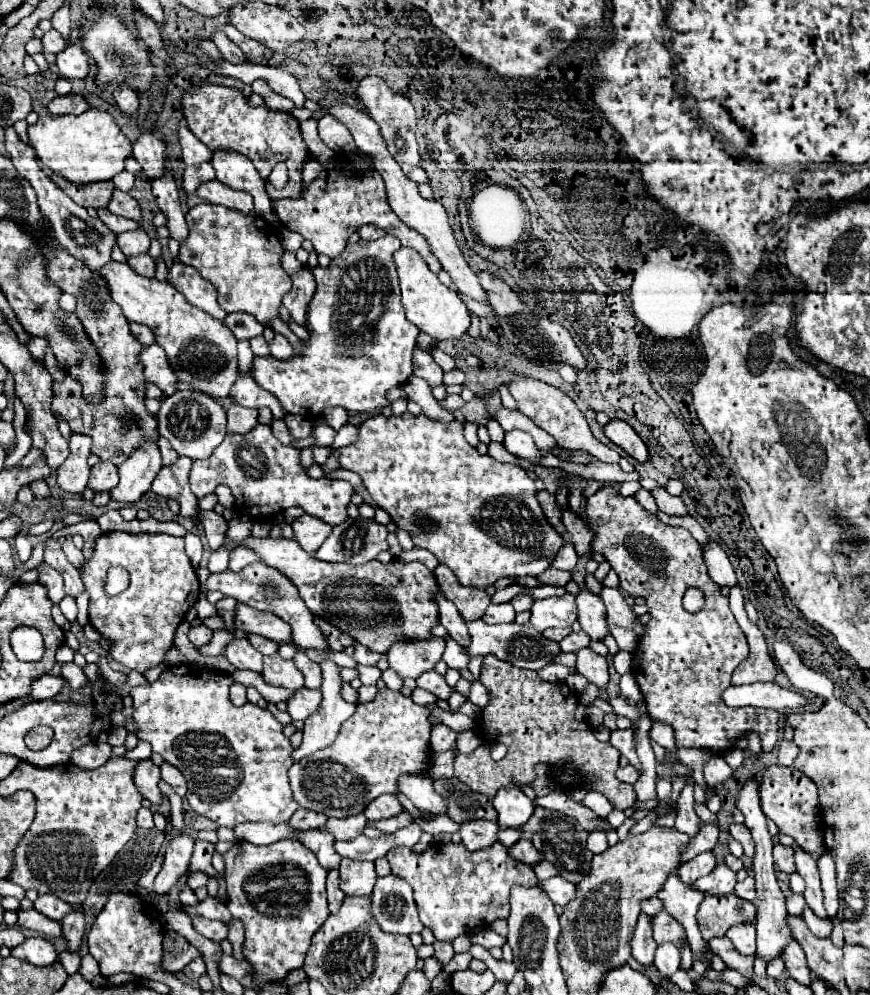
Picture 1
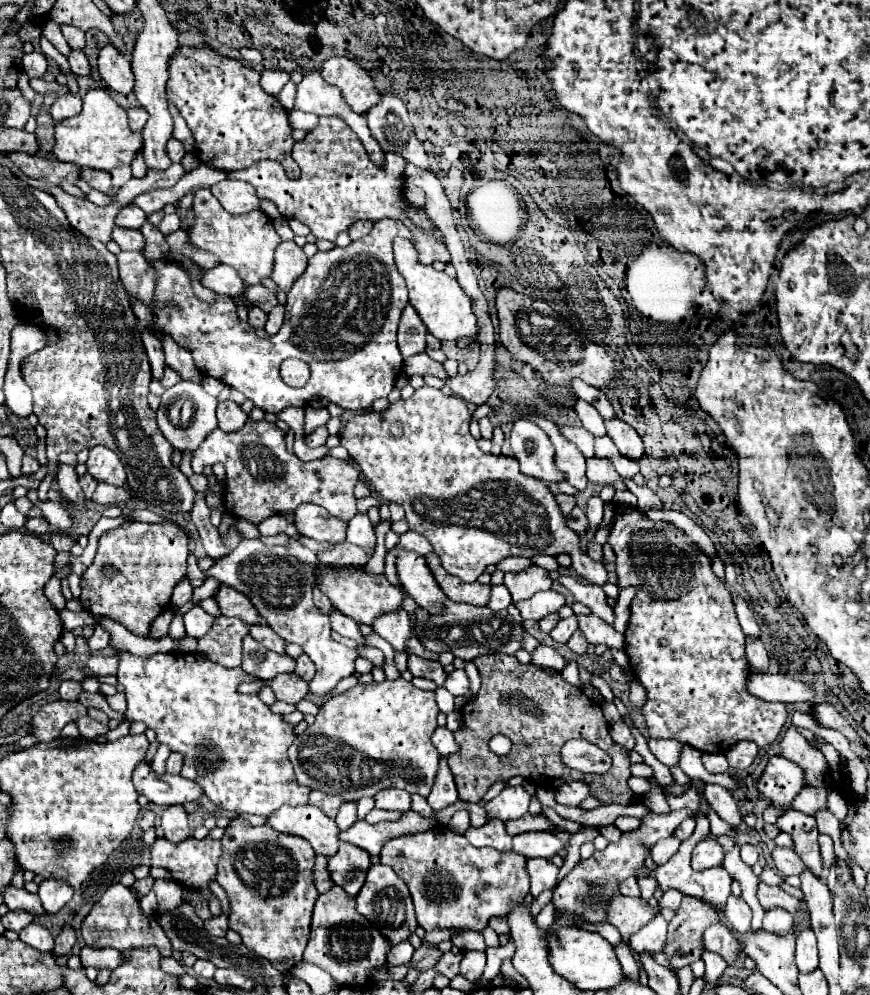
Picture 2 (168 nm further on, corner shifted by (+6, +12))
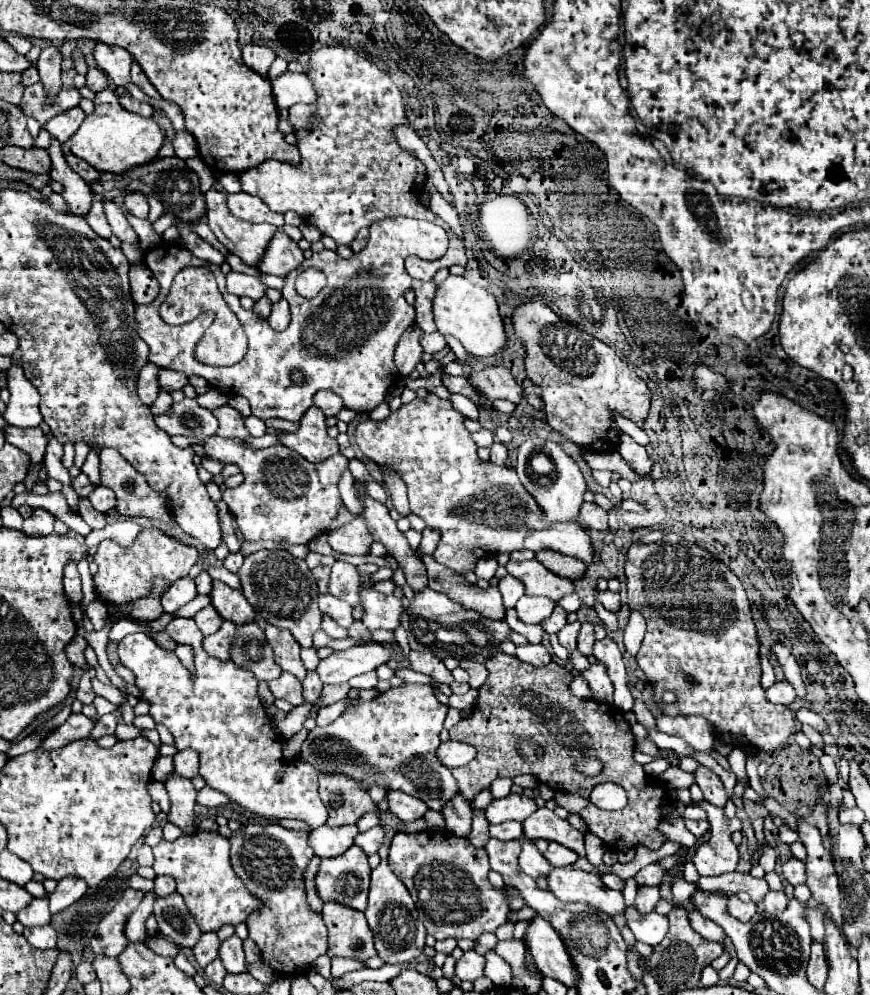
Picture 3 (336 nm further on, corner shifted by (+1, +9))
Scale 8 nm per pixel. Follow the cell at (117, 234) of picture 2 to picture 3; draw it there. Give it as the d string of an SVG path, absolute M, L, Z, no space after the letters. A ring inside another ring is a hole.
M105 201L105 215L107 215L107 221L113 229L113 233L119 237L119 241L123 243L137 243L137 233L129 227L123 211L119 209L119 205L115 201Z

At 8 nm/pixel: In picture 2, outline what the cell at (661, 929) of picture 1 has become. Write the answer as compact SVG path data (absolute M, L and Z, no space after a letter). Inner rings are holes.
M614 894L606 912L608 922L620 930L624 942L628 942L634 932L646 926L654 918L654 914L656 910L650 908L644 898L628 898L622 894Z

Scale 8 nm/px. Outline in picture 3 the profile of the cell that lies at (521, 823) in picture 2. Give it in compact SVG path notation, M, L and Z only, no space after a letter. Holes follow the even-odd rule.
M547 807L537 809L531 817L527 817L523 821L523 835L527 839L549 839L549 841L555 841L555 843L561 843L561 845L573 849L575 853L579 853L579 857L585 855L583 833L573 829L569 825L569 821L559 819Z

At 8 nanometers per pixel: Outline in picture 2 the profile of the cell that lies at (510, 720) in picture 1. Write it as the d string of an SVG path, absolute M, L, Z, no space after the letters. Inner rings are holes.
M478 656L474 658L474 664L482 676L482 688L478 696L462 708L462 726L454 732L460 752L448 758L460 800L480 802L494 782L522 776L546 790L558 790L562 784L582 780L590 786L590 796L598 798L600 804L636 802L636 794L628 788L628 750L610 738L610 726L594 700L568 684L560 672L534 664L522 666L514 656ZM496 734L504 734L512 742L510 752L504 756L498 756L488 748L488 740ZM570 738L584 738L600 746L610 754L612 768L606 774L584 774L564 766L560 748Z

